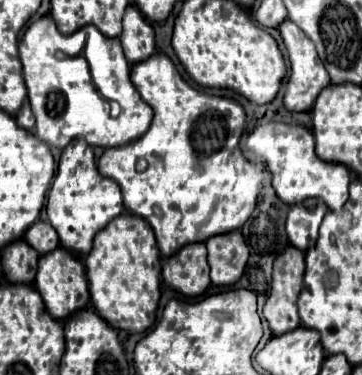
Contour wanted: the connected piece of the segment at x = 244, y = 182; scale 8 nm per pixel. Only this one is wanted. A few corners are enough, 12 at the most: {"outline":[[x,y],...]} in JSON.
{"outline":[[165,54],[131,68],[149,130],[99,174],[163,256],[239,230],[263,166],[245,112]]}

